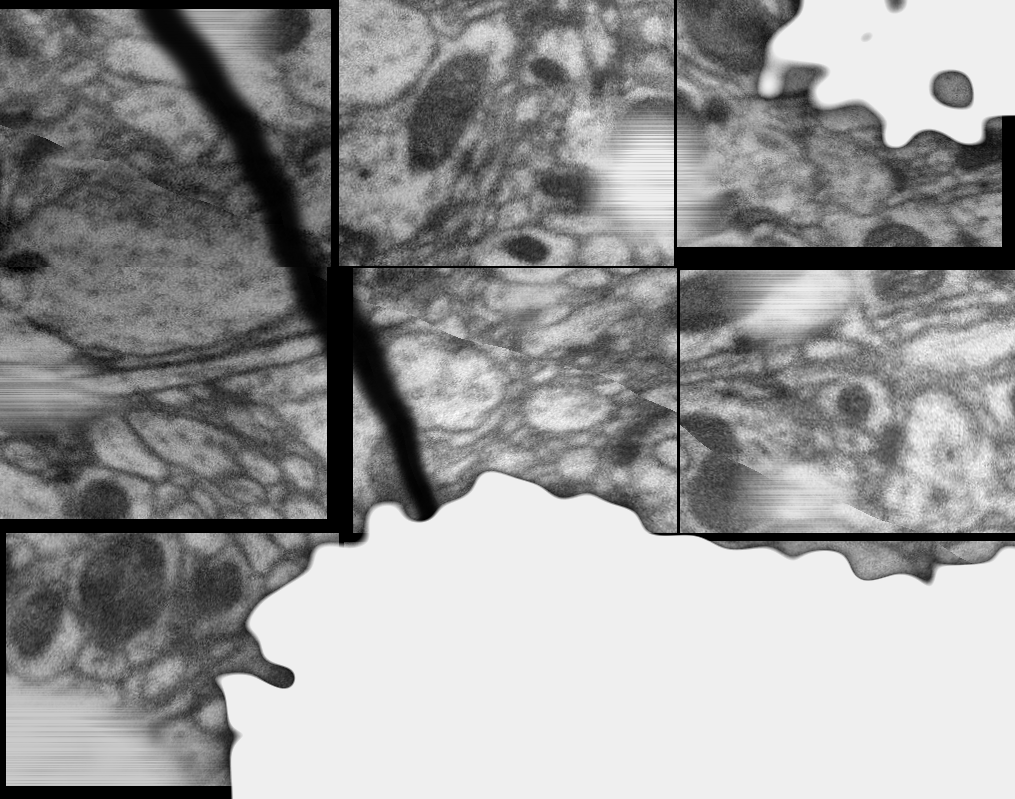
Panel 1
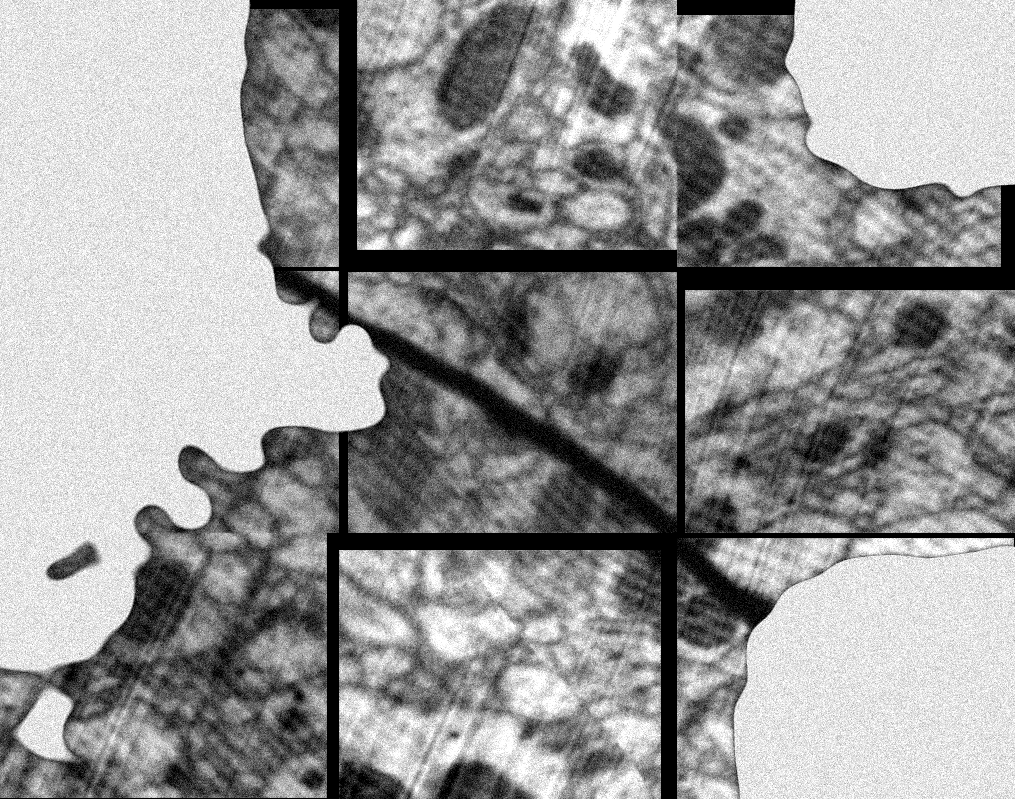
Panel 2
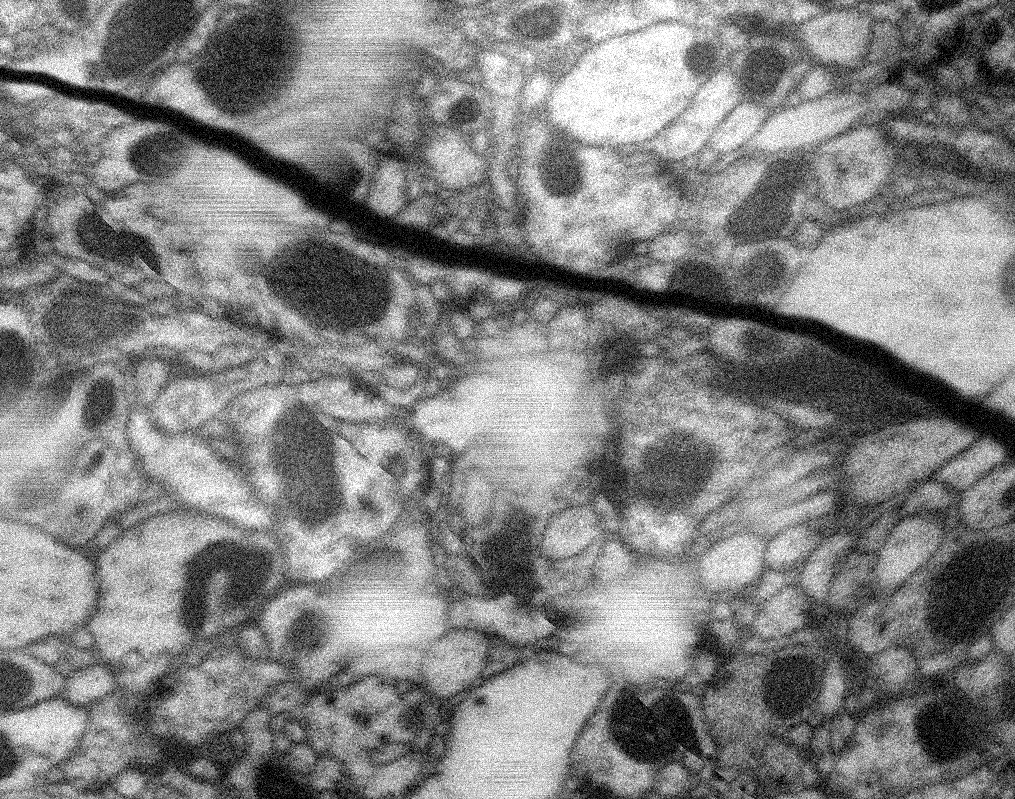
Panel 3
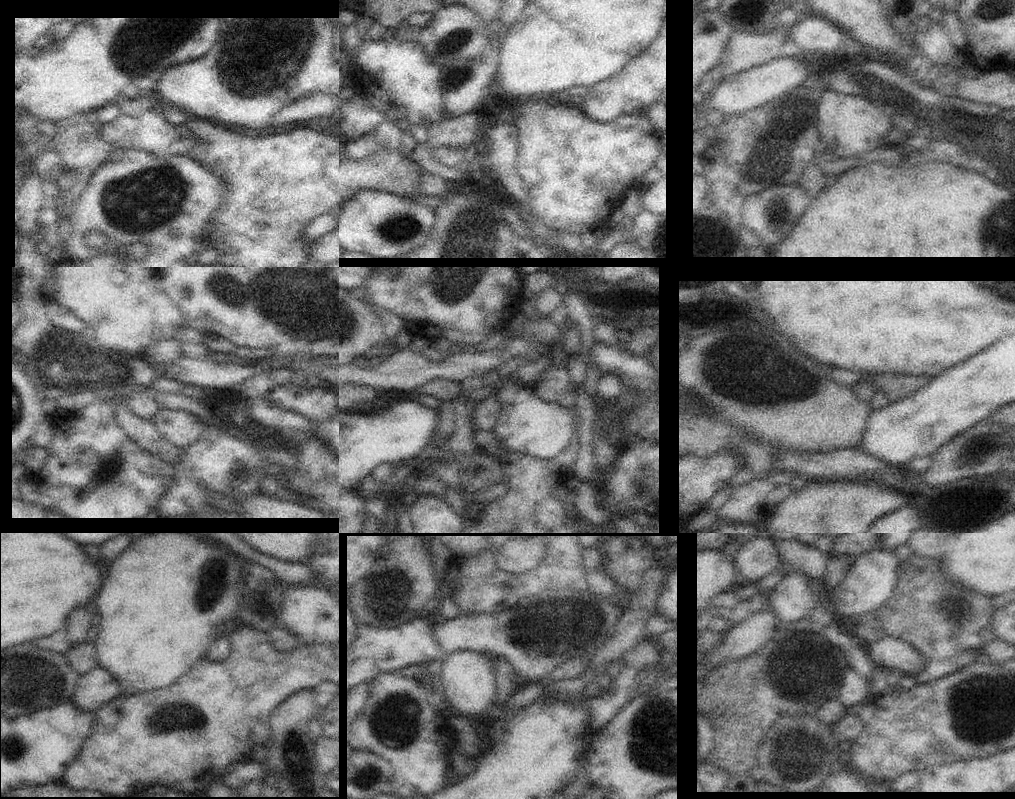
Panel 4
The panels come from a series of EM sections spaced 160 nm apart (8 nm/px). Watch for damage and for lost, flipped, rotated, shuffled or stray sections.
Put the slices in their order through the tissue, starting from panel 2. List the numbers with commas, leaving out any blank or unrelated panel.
2, 1, 3, 4

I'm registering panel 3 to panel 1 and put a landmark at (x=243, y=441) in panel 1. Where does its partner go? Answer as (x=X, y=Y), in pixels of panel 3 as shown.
(x=876, y=431)

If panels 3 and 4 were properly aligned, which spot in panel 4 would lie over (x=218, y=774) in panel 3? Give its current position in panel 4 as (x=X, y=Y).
(x=247, y=772)

